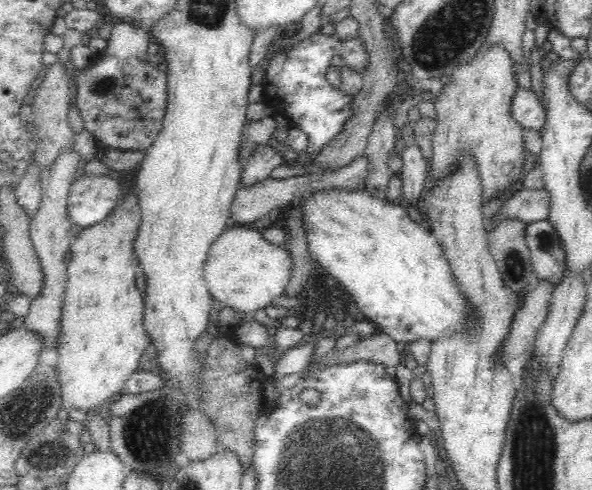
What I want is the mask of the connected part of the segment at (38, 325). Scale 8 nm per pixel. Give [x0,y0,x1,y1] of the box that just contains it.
[23,149,79,354]

